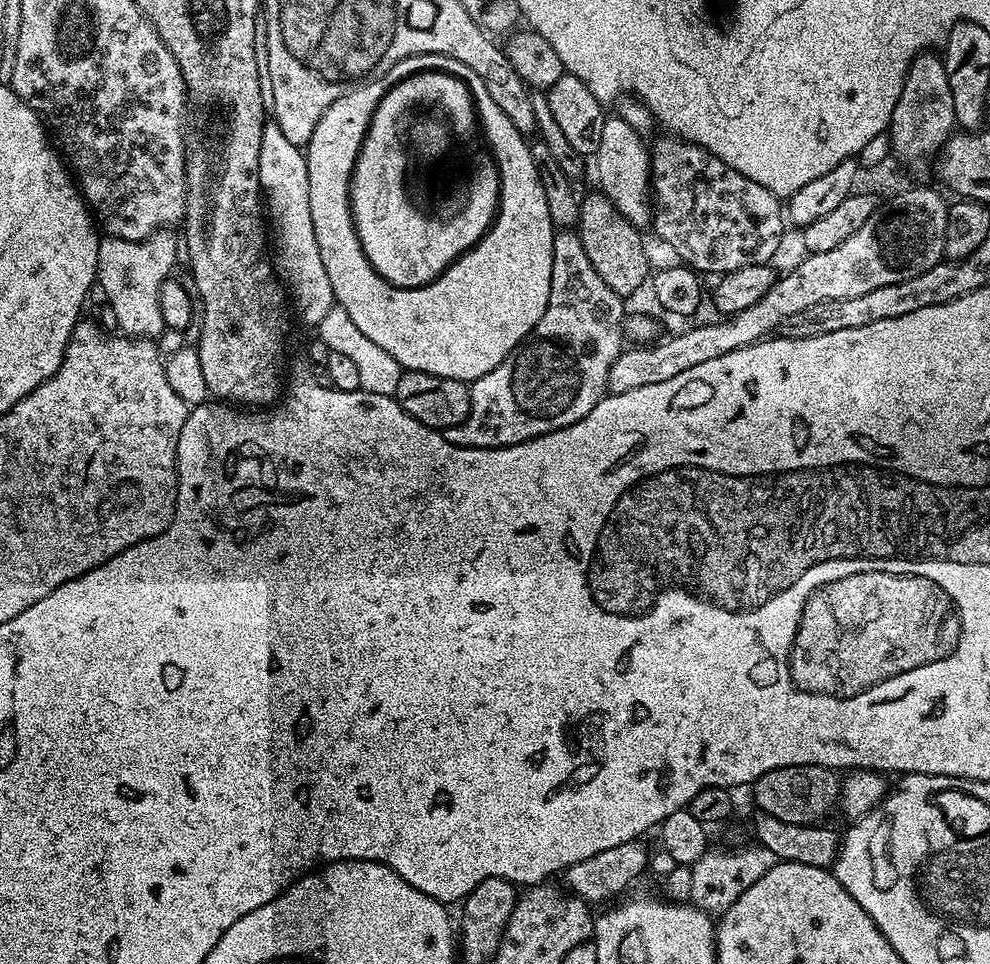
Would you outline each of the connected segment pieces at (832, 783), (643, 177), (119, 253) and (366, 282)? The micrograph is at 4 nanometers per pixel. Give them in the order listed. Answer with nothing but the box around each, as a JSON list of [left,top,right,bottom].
[[751,764,842,824],[592,117,652,229],[96,230,178,338],[306,54,554,382]]

